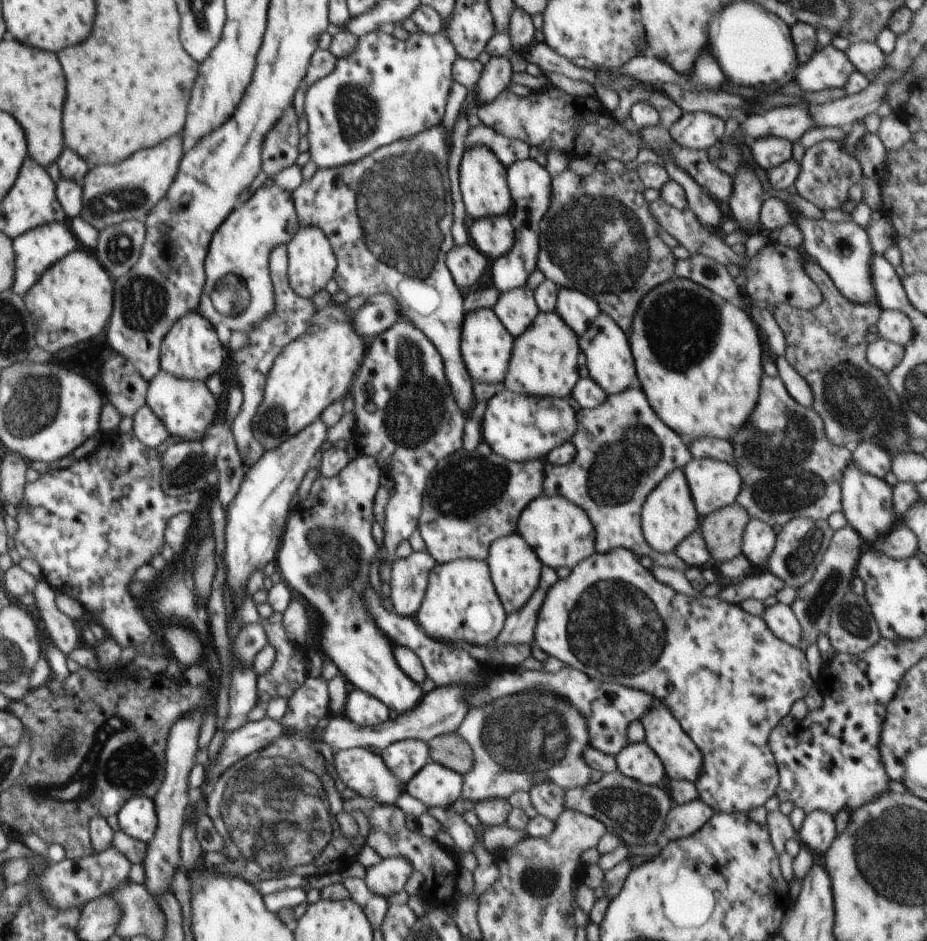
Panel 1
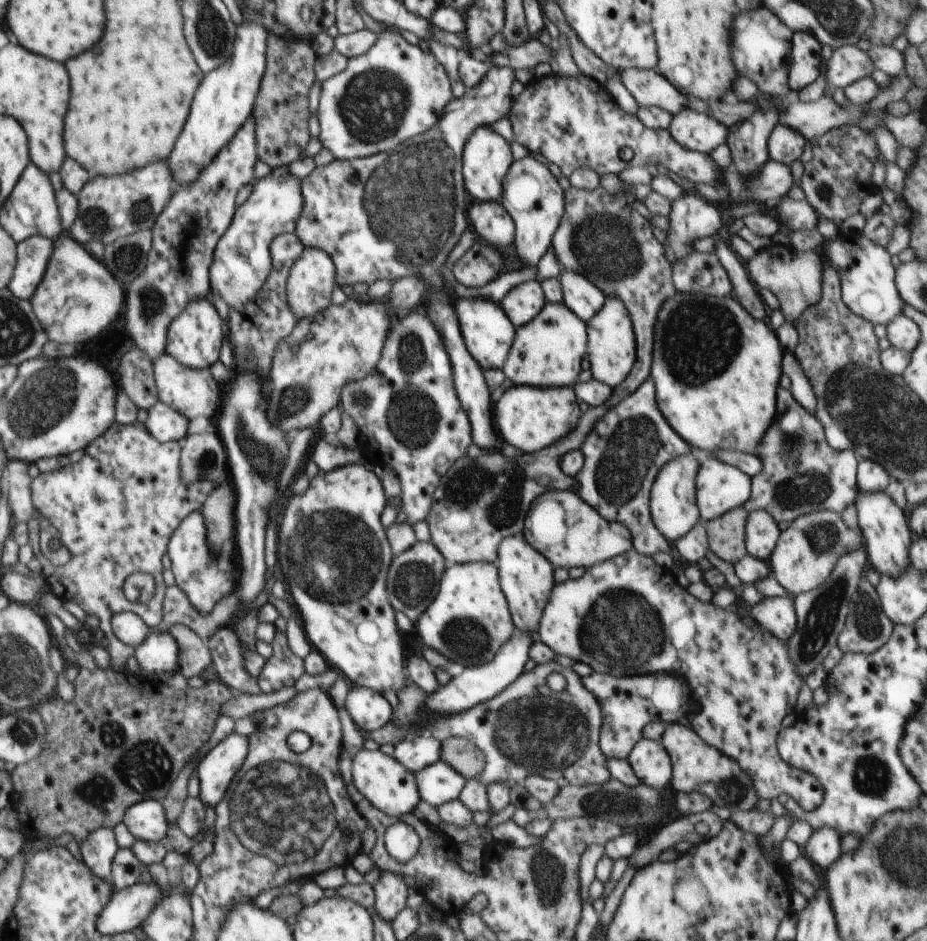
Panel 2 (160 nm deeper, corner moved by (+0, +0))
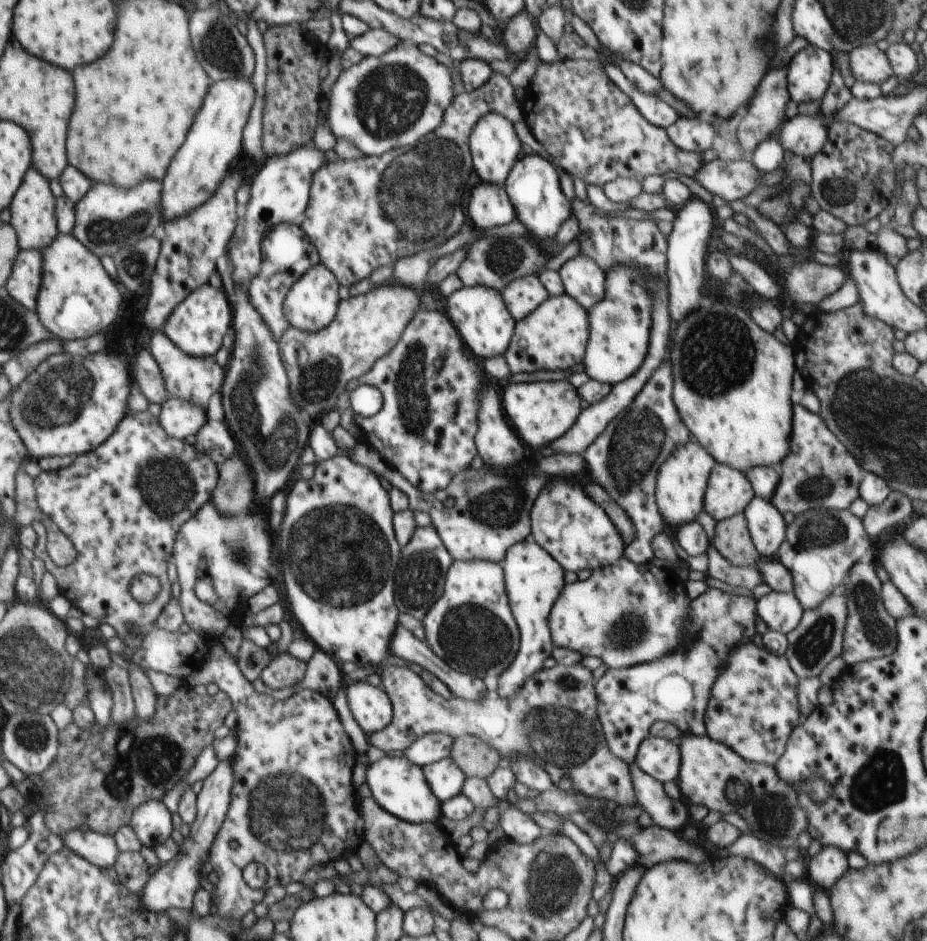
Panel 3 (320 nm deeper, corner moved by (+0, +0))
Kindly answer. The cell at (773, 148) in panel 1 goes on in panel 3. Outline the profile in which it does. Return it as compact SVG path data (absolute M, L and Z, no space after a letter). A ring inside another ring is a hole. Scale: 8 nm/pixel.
M822 113L816 115L796 115L785 120L780 133L782 148L811 160L828 142L829 126Z

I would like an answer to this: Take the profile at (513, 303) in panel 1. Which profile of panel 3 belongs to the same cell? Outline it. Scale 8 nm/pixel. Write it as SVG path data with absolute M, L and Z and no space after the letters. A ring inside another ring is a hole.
M528 275L510 281L501 292L510 314L516 321L526 319L548 297L538 275Z

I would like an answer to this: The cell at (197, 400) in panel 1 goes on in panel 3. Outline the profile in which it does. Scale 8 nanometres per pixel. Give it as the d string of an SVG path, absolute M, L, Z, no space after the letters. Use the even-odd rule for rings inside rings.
M158 330L158 334L152 336L149 351L160 367L170 397L190 401L206 409L212 394L221 390L225 379L225 369L218 365L215 356L195 357L187 355L165 335L163 330Z

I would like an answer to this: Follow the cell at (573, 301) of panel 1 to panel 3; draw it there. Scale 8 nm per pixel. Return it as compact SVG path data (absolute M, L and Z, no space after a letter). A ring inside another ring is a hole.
M580 253L569 258L558 271L565 293L577 300L586 310L605 295L606 272L589 256Z

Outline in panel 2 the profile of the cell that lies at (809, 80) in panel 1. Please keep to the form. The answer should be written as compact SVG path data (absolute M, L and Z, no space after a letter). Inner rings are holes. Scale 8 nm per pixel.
M858 45L841 46L833 49L830 60L824 64L826 86L830 90L846 88L858 79L870 77L874 68L875 64L868 52Z

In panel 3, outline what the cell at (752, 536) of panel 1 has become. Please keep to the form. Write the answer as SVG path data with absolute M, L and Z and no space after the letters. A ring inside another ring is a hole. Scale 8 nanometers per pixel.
M754 497L743 513L751 539L762 558L775 558L787 531L783 514L772 501L762 497Z

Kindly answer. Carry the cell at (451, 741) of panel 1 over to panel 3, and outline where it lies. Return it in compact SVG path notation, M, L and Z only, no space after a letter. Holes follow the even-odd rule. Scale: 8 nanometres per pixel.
M476 735L455 736L450 758L466 777L487 779L503 763L501 754Z

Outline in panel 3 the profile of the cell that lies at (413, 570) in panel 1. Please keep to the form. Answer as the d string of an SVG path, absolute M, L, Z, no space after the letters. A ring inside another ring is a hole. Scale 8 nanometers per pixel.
M435 526L416 527L412 538L401 548L398 568L394 577L394 598L400 613L408 613L416 620L424 620L432 605L442 596L452 555L442 542Z

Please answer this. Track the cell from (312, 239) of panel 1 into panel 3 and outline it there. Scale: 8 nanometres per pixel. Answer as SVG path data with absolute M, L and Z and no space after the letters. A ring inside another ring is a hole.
M322 264L311 267L291 287L283 304L283 311L290 326L315 333L326 328L335 318L341 296L340 284Z

